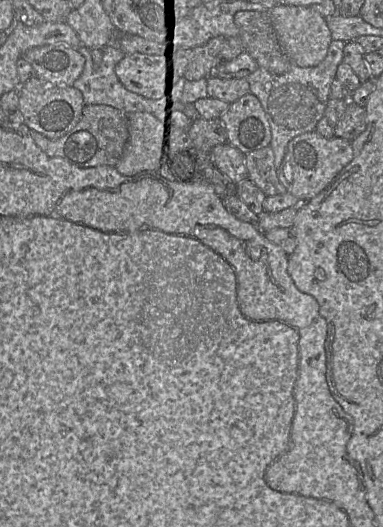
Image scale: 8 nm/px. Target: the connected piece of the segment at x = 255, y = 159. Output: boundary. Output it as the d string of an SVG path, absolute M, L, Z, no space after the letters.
M271 146L246 154L248 179L257 185L266 196L283 195L287 189L278 177L274 152Z

